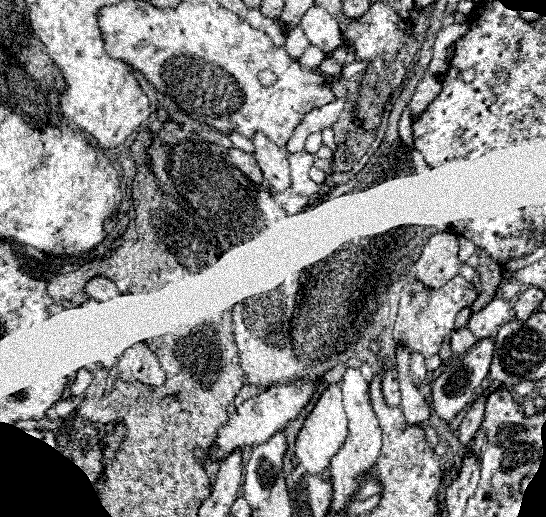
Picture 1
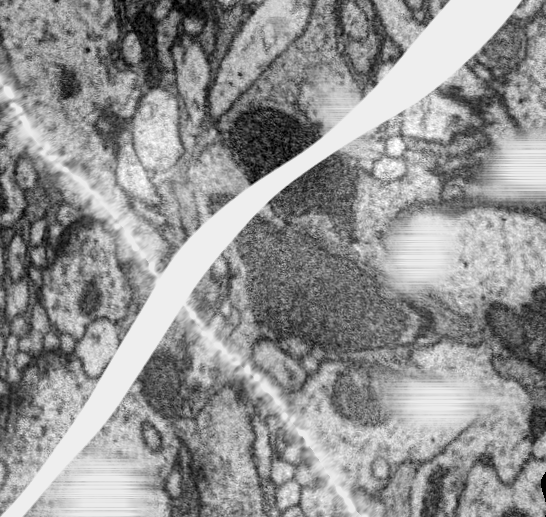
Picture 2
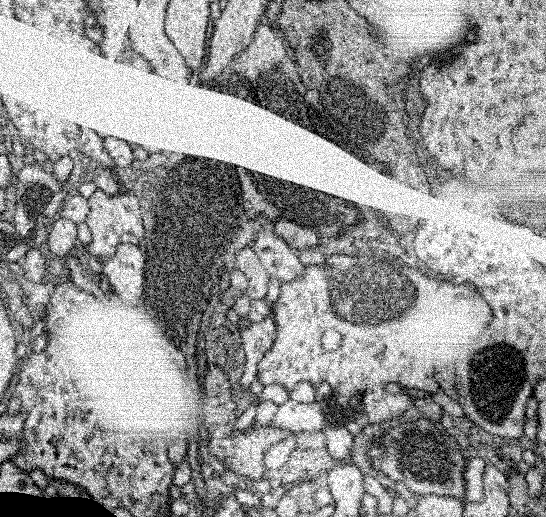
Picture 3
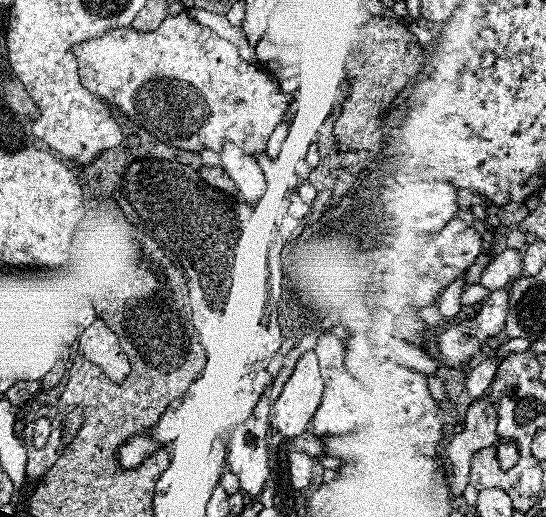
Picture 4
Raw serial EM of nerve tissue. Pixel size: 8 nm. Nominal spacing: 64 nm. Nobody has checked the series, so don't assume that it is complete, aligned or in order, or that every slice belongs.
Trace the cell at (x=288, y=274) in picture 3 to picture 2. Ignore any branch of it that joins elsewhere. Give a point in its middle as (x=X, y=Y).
(x=269, y=356)

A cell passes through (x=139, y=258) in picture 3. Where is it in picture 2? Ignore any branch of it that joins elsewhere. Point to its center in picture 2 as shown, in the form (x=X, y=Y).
(x=99, y=348)

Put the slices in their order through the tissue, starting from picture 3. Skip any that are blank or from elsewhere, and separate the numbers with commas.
3, 1, 4, 2

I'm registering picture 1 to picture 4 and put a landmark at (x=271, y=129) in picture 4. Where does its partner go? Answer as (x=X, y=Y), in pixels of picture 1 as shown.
(x=297, y=120)

